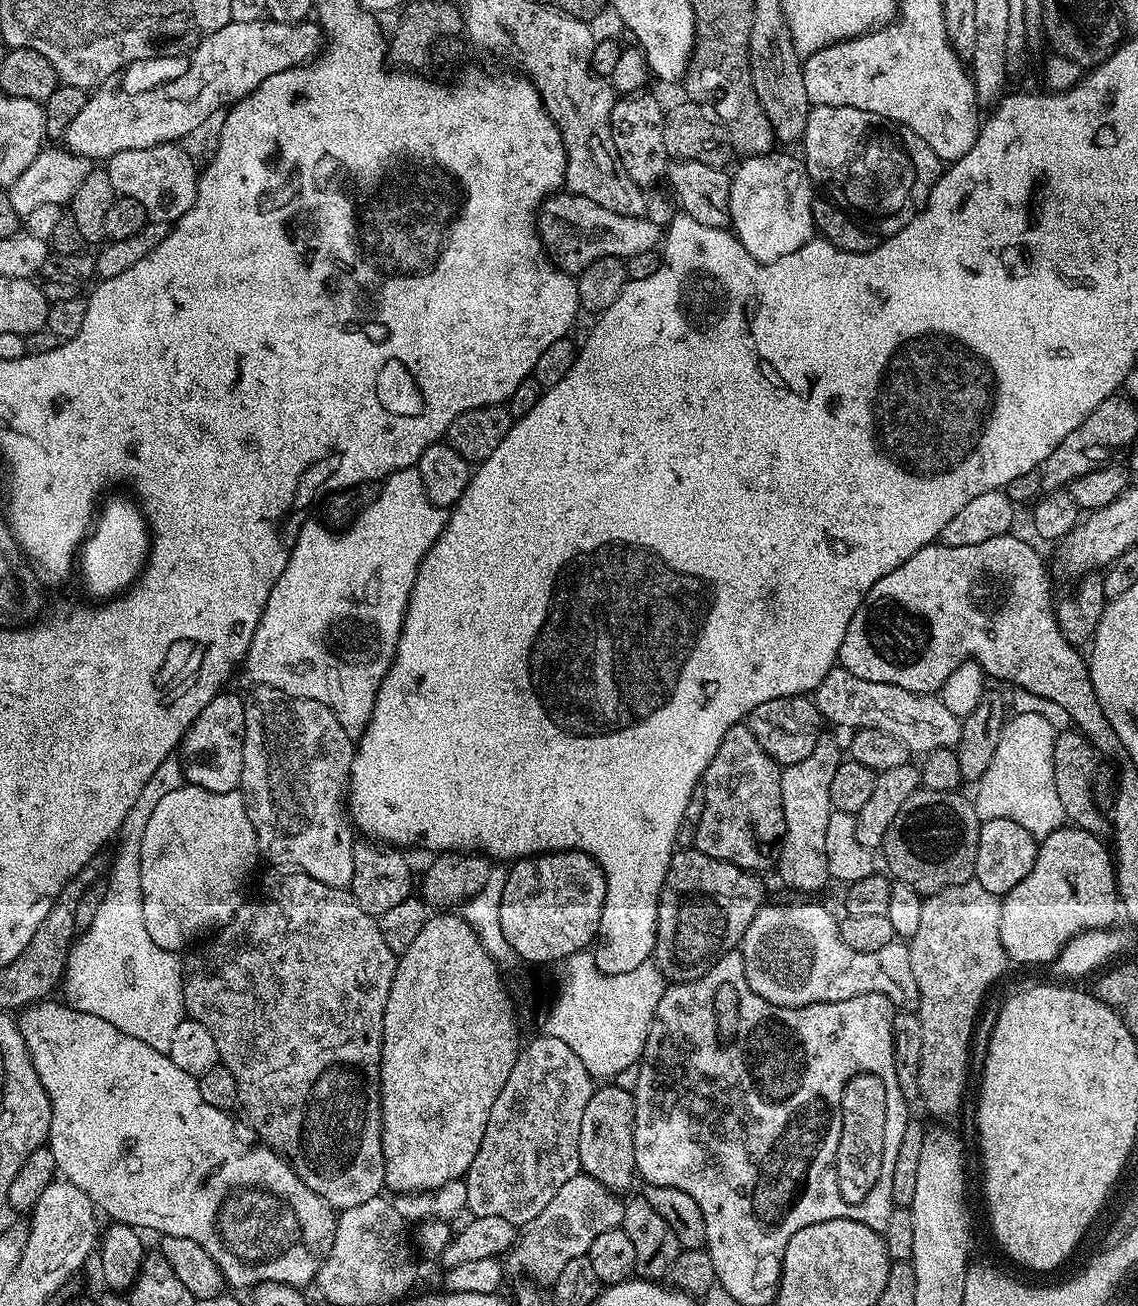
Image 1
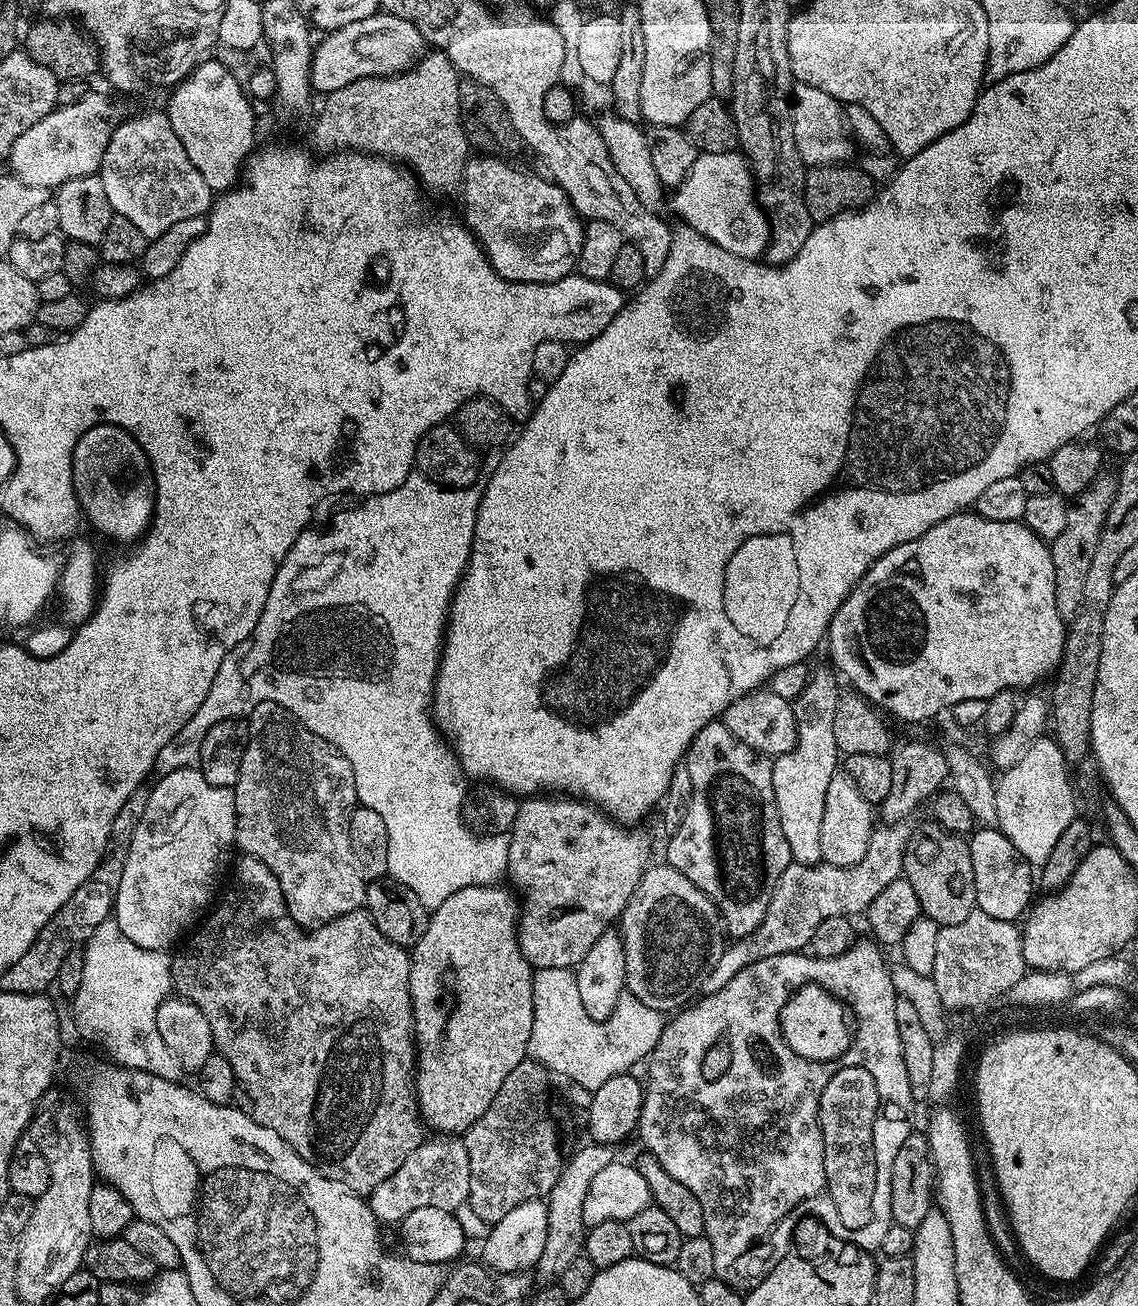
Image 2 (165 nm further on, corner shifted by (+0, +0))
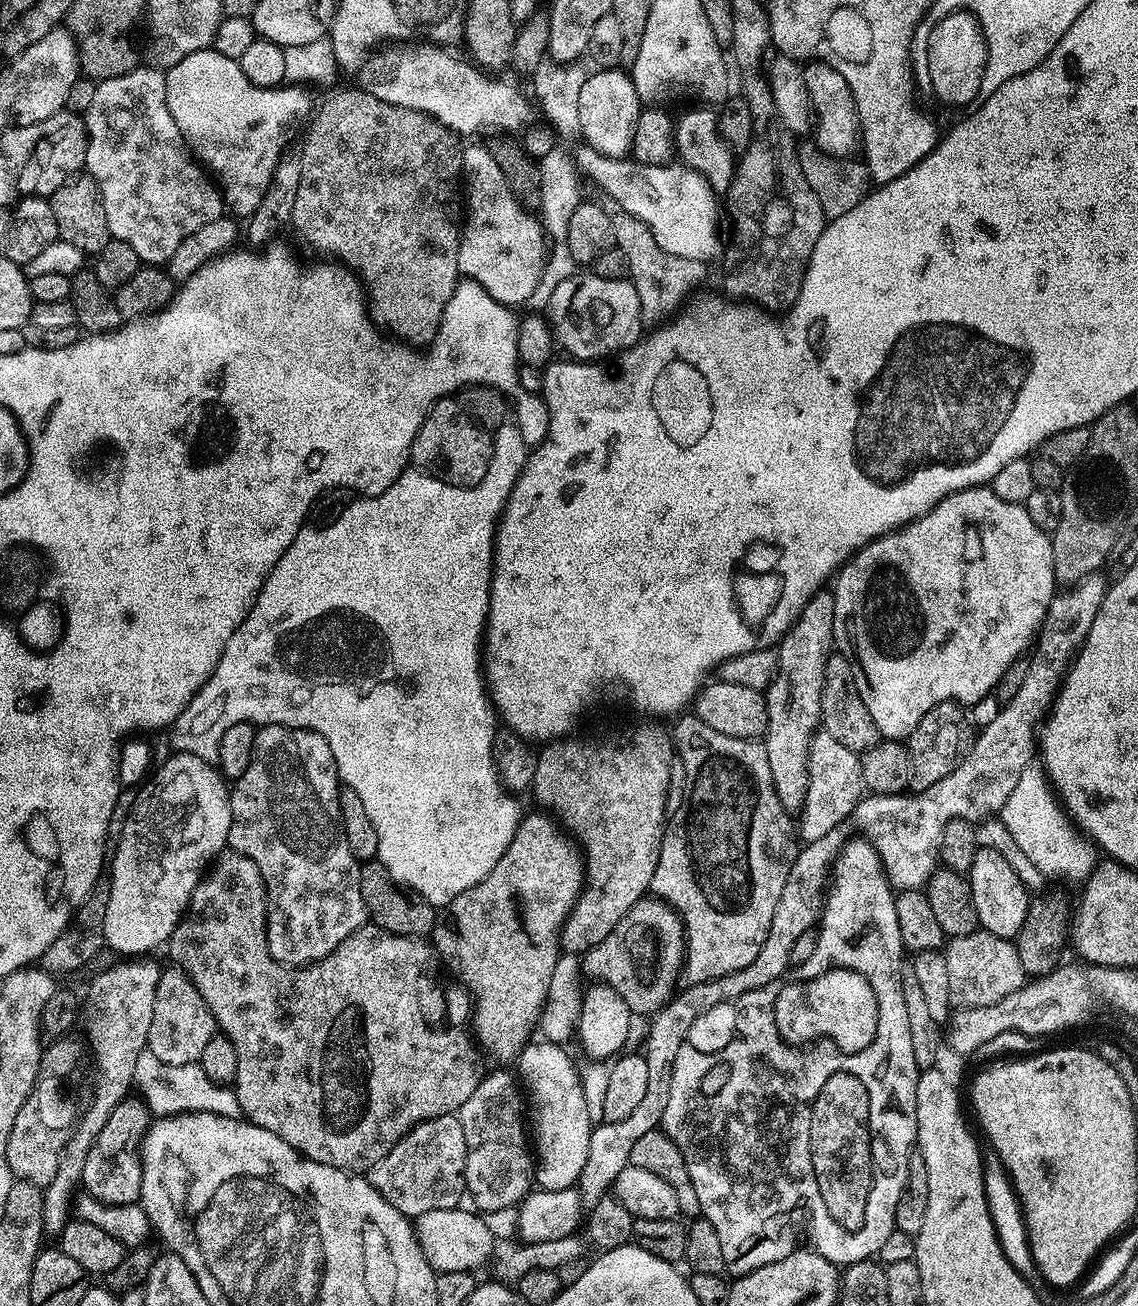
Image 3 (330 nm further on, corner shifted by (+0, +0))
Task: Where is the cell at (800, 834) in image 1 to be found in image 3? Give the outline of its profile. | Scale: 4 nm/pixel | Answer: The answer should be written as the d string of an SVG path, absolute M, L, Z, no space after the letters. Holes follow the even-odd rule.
M819 590L798 613L796 623L780 637L774 652L774 675L764 697L768 730L762 743L766 758L770 758L770 774L774 778L774 790L778 790L778 802L789 810L798 810L804 804L808 789L808 751L812 735L821 723L824 661L834 648L833 630L834 595L831 591Z

